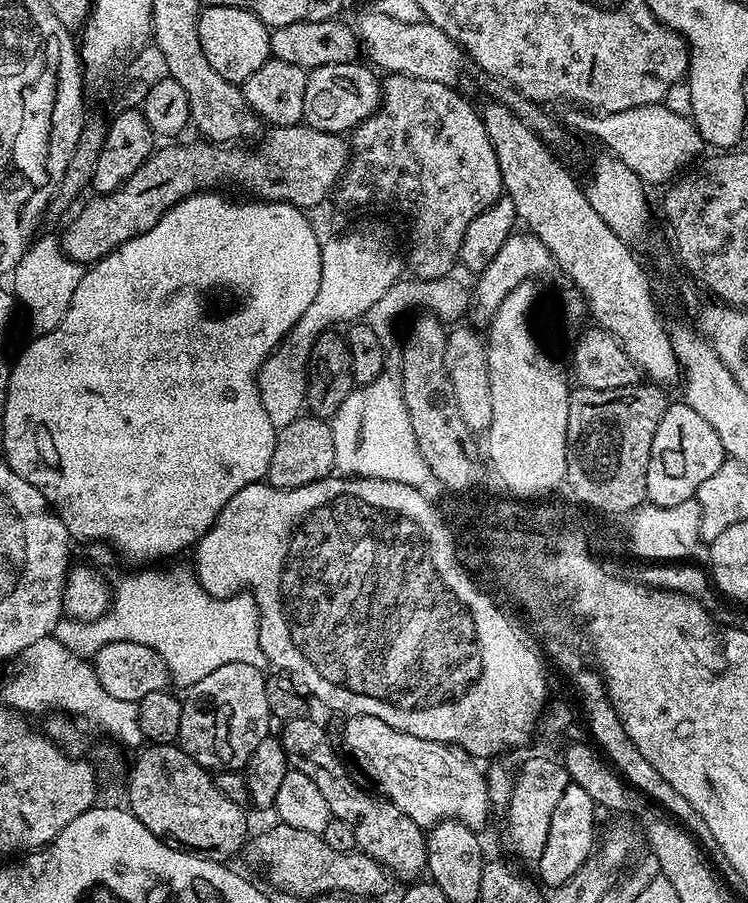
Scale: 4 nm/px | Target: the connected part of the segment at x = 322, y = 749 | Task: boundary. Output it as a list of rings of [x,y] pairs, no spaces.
[[[285,720],[281,728],[284,729],[278,732],[278,738],[288,756],[295,757],[295,771],[306,774],[306,778],[318,786],[335,819],[350,822],[357,849],[378,861],[393,877],[401,876],[404,882],[415,881],[419,877],[416,875],[428,867],[428,838],[425,829],[420,828],[414,818],[398,810],[398,806],[394,806],[391,800],[379,795],[371,796],[366,789],[359,788],[343,764],[345,761],[331,752],[332,746],[325,743],[324,736],[312,724]]]

